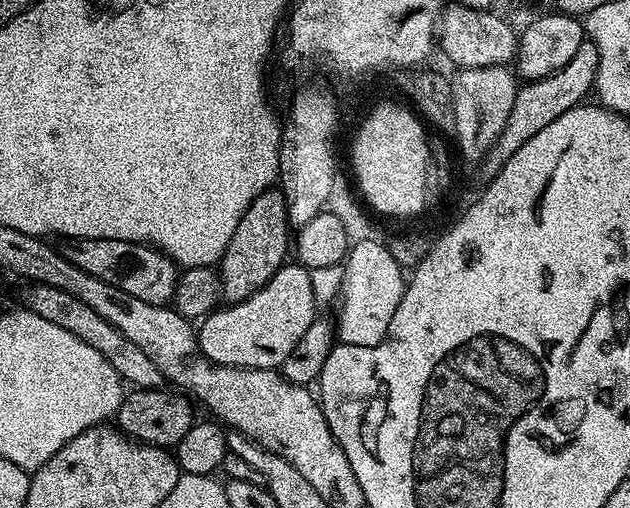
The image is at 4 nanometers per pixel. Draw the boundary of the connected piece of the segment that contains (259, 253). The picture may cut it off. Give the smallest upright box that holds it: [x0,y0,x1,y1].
[221,189,292,304]

